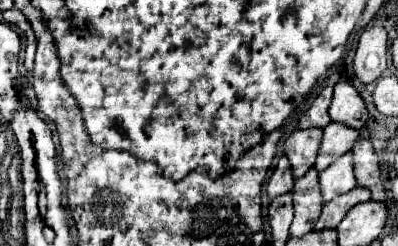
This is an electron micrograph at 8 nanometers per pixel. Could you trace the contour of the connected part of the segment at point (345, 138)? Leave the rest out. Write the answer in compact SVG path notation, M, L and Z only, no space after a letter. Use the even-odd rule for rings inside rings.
M331 122L329 126L325 126L323 132L323 142L321 142L321 150L317 154L317 162L315 168L319 172L323 172L333 160L337 160L339 156L343 156L345 152L349 152L357 140L359 132L343 126L341 122Z

